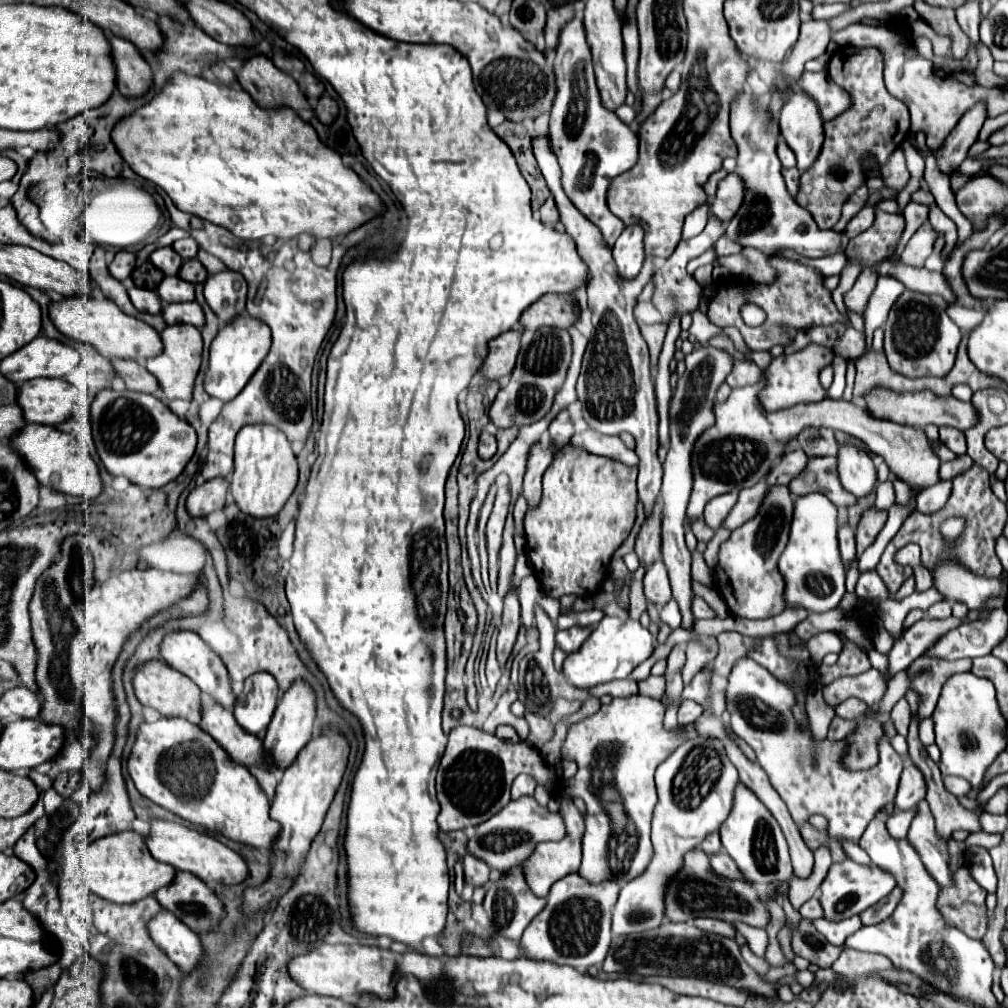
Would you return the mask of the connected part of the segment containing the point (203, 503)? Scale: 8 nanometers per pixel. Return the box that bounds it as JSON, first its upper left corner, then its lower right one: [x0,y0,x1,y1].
[187,477,229,517]

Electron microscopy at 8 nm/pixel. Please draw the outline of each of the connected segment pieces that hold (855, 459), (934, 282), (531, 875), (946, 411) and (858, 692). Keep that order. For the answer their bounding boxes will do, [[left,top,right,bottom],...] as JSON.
[[837,443,877,497],[877,261,955,303],[523,799,585,897],[865,389,979,431],[823,669,887,707]]

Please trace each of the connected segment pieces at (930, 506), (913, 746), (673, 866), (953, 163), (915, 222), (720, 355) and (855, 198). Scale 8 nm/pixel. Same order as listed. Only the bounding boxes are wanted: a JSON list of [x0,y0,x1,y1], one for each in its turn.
[[917,481,951,513],[907,719,981,839],[613,739,739,935],[935,103,985,175],[890,201,929,261],[661,347,735,631],[833,183,869,233]]

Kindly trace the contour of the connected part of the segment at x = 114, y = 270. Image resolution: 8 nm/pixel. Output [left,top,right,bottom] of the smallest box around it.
[109,251,135,281]

